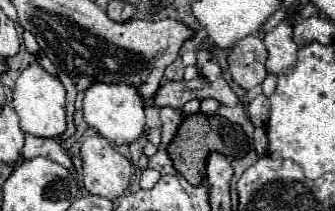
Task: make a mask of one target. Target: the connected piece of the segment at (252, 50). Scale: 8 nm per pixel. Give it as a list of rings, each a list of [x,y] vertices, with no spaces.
[[[250,34],[242,38],[228,54],[228,68],[230,68],[232,80],[244,90],[250,90],[262,84],[268,74],[266,58],[268,58],[268,50],[260,36]]]

